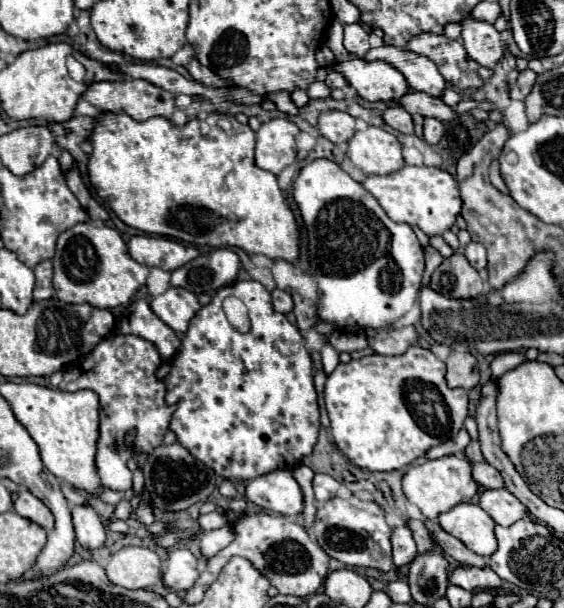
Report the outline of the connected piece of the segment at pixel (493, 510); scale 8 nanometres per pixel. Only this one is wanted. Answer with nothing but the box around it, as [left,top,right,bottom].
[479,488,529,526]

